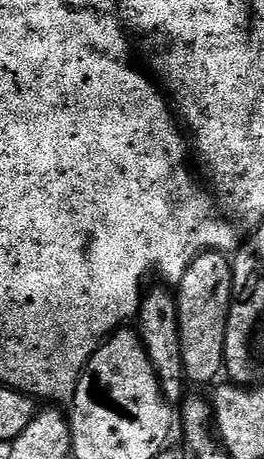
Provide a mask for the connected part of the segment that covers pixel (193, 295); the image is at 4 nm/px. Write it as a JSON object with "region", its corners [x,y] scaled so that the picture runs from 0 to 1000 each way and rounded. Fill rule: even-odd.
{"region":[[[852,549],[754,553],[727,580],[712,580],[697,606],[667,621],[689,786],[708,830],[723,839],[807,839],[830,826],[822,819],[845,817],[856,782],[856,695],[871,688],[883,643],[886,588],[875,560]]]}

